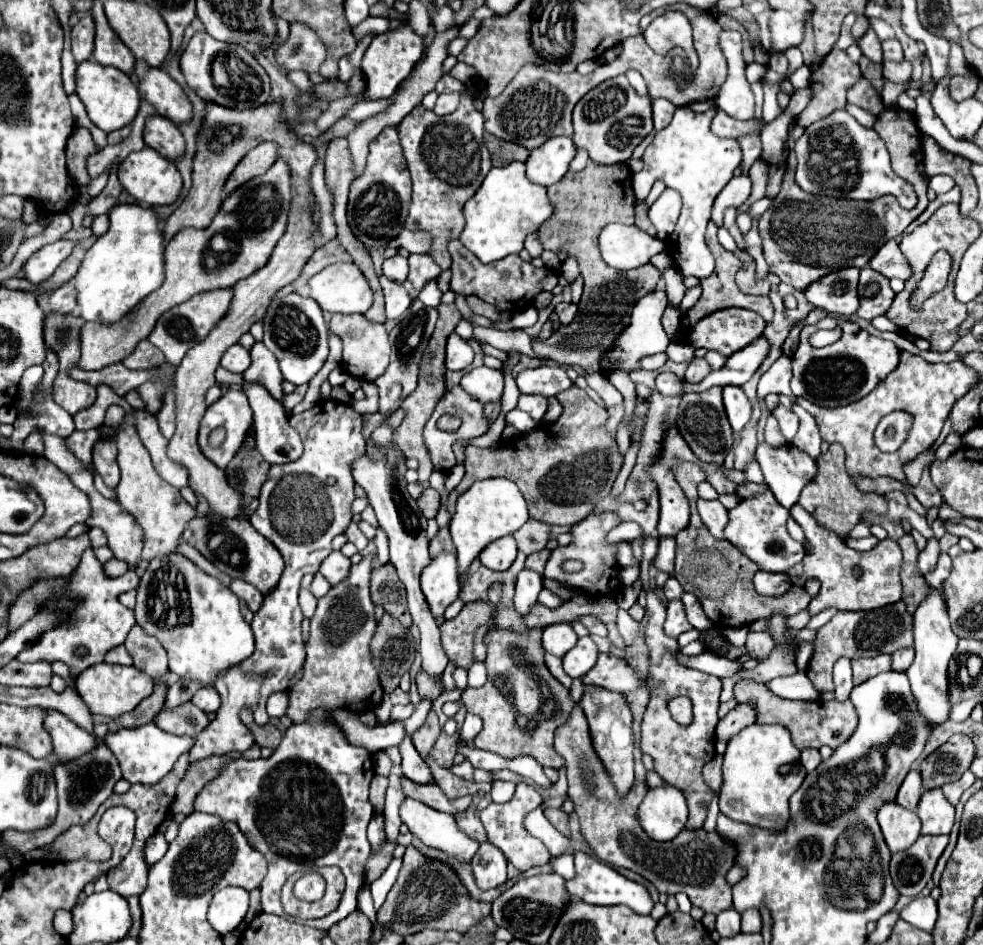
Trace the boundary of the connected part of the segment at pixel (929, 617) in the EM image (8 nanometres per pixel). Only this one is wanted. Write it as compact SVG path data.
M931 588L929 596L921 602L921 606L917 608L915 616L915 660L911 664L911 668L907 670L909 682L911 682L911 690L915 696L915 706L917 712L925 718L925 722L929 722L931 728L941 726L945 720L949 720L949 674L947 674L947 666L951 656L957 650L957 642L959 638L953 634L947 612L943 608L943 600L939 596L939 592L935 588Z

